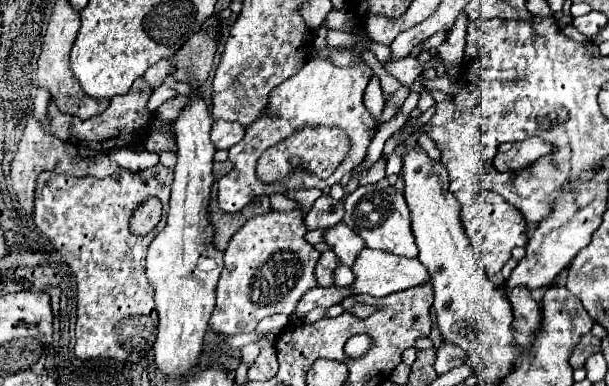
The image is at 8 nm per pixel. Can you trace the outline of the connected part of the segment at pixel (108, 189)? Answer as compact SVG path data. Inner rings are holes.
M155 164L149 170L141 172L119 172L105 178L93 178L93 176L61 176L55 172L43 172L37 178L35 188L35 224L41 234L45 234L55 248L61 252L61 256L69 262L77 276L77 344L75 354L81 360L89 358L117 358L127 362L137 362L143 358L151 348L153 340L157 336L157 310L153 302L153 286L145 276L145 256L151 240L165 228L165 216L169 206L169 194L171 194L171 180L173 170L165 168L163 164ZM149 198L159 198L163 204L163 218L145 236L135 236L129 232L129 220L133 212Z

